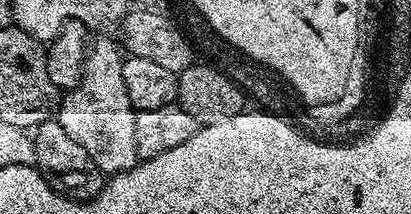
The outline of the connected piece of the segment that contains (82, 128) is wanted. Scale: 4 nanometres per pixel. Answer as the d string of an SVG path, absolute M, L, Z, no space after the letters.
M105 37L102 43L97 43L88 48L85 52L85 63L81 66L81 80L77 86L66 90L59 106L55 111L55 121L71 137L75 143L81 146L81 150L95 161L95 165L101 171L102 176L118 175L127 169L136 167L139 160L137 158L137 146L135 145L135 125L133 124L134 110L131 101L127 97L127 87L123 85L123 62L122 52L118 44L112 43L112 38Z

